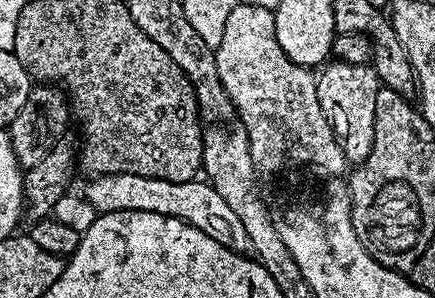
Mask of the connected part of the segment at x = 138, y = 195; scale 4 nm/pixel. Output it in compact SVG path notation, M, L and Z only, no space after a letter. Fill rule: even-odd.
M108 174L89 182L91 184L84 189L84 195L99 214L120 210L148 210L152 214L180 218L196 226L196 230L204 230L208 238L216 238L220 246L230 248L234 252L245 253L250 248L248 230L244 230L244 222L240 222L240 218L232 211L232 206L228 206L228 202L224 202L224 198L220 198L217 190L205 179L168 182L164 178L144 178L140 174Z

